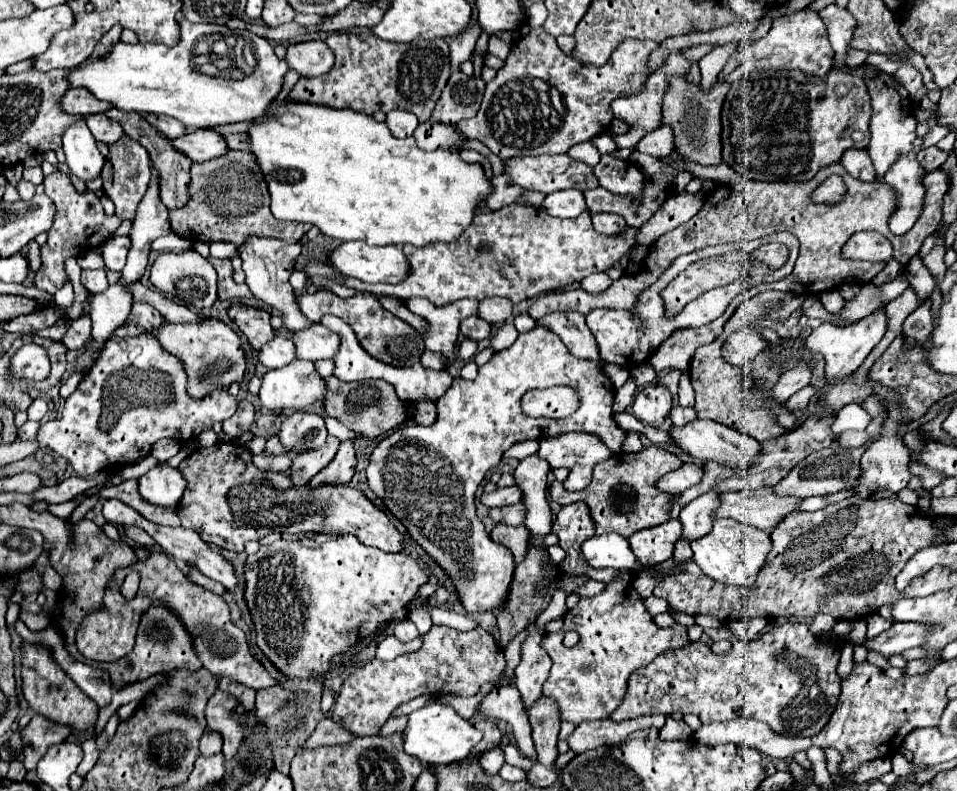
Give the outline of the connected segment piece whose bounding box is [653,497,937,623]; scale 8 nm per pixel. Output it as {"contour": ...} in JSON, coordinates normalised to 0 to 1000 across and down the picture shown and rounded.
{"contour":[[[887,628],[879,636],[864,638],[858,646],[850,646],[850,649],[829,646],[810,664],[806,674],[808,694],[801,702],[799,714],[791,729],[791,742],[783,747],[785,755],[781,755],[781,760],[776,760],[778,752],[774,742],[762,742],[743,735],[724,712],[724,707],[714,714],[712,724],[697,724],[687,737],[682,752],[697,757],[703,770],[716,772],[720,777],[730,777],[730,775],[743,777],[758,788],[770,780],[774,783],[799,780],[804,785],[822,780],[831,785],[845,785],[854,775],[864,775],[881,785],[904,783],[910,775],[914,775],[921,765],[931,765],[931,760],[937,760],[941,755],[939,747],[935,745],[935,729],[960,694],[977,684],[979,669],[973,661],[975,656],[962,654],[958,641],[941,636],[939,628],[931,628],[927,633],[904,633],[900,628]]]}

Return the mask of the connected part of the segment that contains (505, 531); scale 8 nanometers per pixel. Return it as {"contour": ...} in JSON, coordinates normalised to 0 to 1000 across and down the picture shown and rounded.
{"contour":[[[517,664],[513,671],[513,681],[517,686],[528,689],[536,699],[538,712],[549,707],[549,702],[551,702],[551,669],[546,669],[546,664],[542,664],[542,666]]]}

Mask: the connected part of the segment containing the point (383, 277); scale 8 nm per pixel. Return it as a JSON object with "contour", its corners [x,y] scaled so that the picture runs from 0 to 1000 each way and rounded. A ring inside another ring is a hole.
{"contour":[[[379,305],[356,307],[342,330],[363,350],[381,358],[413,358],[425,348],[425,327],[415,310],[388,312]]]}

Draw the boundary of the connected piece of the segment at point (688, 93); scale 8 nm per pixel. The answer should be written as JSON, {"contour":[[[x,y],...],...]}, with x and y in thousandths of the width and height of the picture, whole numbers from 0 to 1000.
{"contour":[[[701,97],[693,123],[691,158],[699,158],[705,173],[705,191],[712,201],[720,201],[730,209],[751,209],[753,201],[753,133],[762,115],[758,102],[747,102],[741,115],[732,113],[732,105],[722,105],[718,97]]]}

